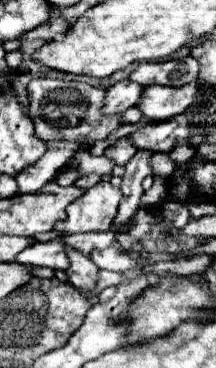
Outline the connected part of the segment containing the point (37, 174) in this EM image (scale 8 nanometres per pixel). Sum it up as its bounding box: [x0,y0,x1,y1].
[16,140,90,194]

